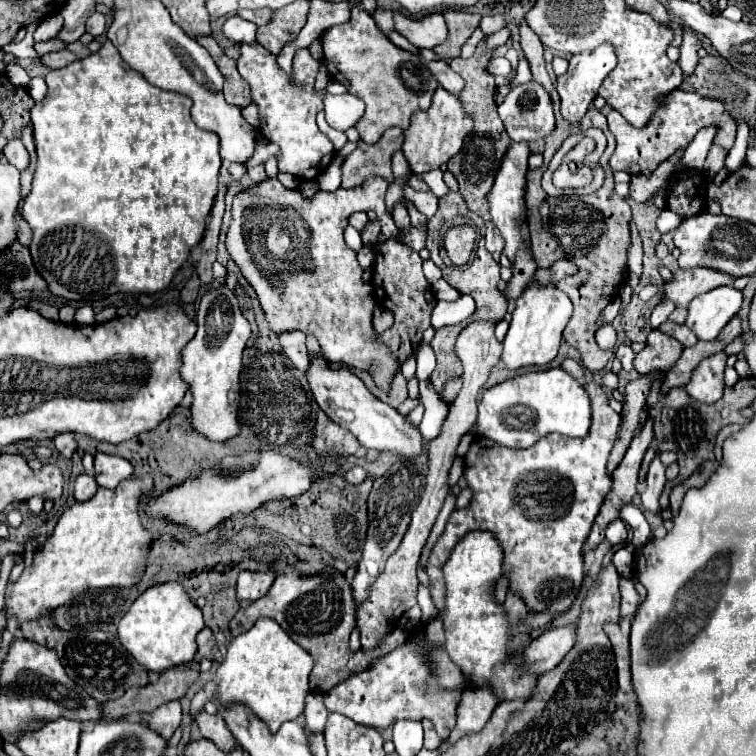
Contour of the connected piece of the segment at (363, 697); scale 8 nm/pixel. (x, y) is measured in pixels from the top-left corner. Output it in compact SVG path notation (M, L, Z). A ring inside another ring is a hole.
M434 619L430 623L422 623L418 631L412 635L412 643L406 641L386 657L374 659L374 663L360 673L350 675L346 681L324 693L324 705L328 711L342 713L358 725L384 729L398 719L422 721L430 719L442 739L450 735L456 725L456 709L462 697L462 691L470 685L470 679L464 677L464 683L456 689L444 689L430 681L430 667L426 665L428 657L424 655L424 647L444 647L442 619Z

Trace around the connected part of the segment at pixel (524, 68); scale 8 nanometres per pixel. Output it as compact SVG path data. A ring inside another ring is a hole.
M522 57L522 59L520 59L520 65L518 65L518 75L516 75L516 81L514 81L514 85L512 85L512 87L520 85L520 83L526 83L526 81L530 81L530 79L532 79L530 65L528 65L528 61Z

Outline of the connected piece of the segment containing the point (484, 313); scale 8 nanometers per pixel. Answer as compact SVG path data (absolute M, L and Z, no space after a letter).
M479 222L478 229L481 235L477 243L476 255L474 255L474 259L472 259L472 263L468 265L468 267L445 267L446 269L442 269L444 271L444 279L452 285L452 287L456 287L460 293L470 293L472 297L474 297L474 301L476 301L476 311L474 311L474 321L476 319L492 319L492 321L500 321L500 319L504 319L504 315L506 315L506 299L502 297L502 293L498 291L498 287L496 287L496 283L500 281L500 265L492 259L492 255L486 251L485 247L485 232L486 226L484 222Z

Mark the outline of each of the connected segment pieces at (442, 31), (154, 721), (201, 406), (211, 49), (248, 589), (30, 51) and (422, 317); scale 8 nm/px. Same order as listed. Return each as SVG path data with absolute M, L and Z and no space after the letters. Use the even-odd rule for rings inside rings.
M394 11L394 29L418 49L434 49L446 41L448 35L446 21L440 13L432 13L422 19L410 19L400 11Z
M179 700L162 704L158 709L154 709L152 713L146 713L144 721L152 729L158 729L158 733L164 739L170 739L174 735L174 731L178 729L180 721L182 721L182 709L180 709Z
M216 287L202 295L196 309L198 331L190 343L182 349L182 381L186 381L192 393L190 427L194 433L208 441L220 443L240 433L238 405L240 405L240 371L242 353L250 339L250 323L244 319L236 295L228 287Z
M196 37L196 41L212 55L214 63L224 75L224 97L230 105L238 105L240 109L250 105L250 85L240 77L236 69L236 61L226 57L224 51L218 47L218 43L212 37Z
M242 571L238 577L238 585L236 585L236 597L240 603L248 601L256 601L260 597L264 597L270 589L274 581L274 575L270 573L250 573L250 571Z
M42 20L34 21L34 23L28 25L26 30L25 38L18 43L10 43L1 49L6 53L12 53L18 59L22 58L37 58L41 59L41 56L35 51L33 47L31 47L31 36L32 29L37 29Z
M388 239L376 245L374 257L376 259L374 259L372 287L376 287L376 297L380 299L380 303L394 315L394 327L382 333L382 341L404 363L408 355L416 353L418 343L422 341L422 331L430 327L430 313L436 305L436 297L422 273L420 255L408 245L400 243L398 239Z

